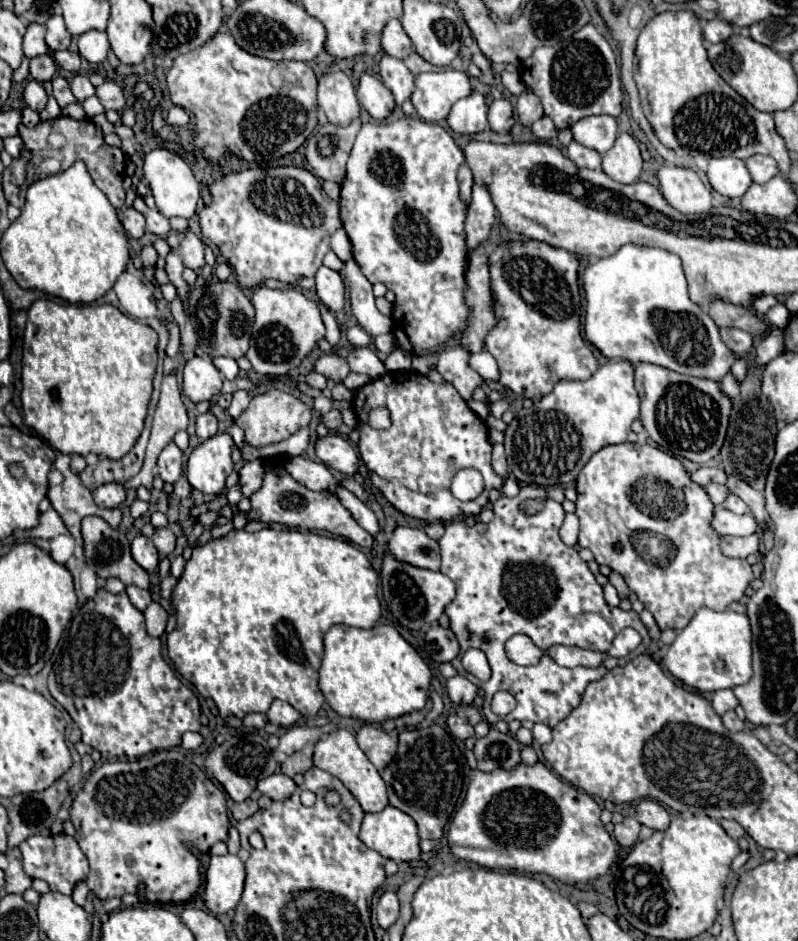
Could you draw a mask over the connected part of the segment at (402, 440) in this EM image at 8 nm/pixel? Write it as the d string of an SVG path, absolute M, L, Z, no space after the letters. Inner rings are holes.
M412 371L386 373L356 389L352 411L360 421L360 459L370 469L374 485L404 515L424 521L452 521L464 515L478 515L480 507L488 501L490 489L500 489L504 483L490 465L492 445L486 423L468 407L454 385L446 381L434 383L426 375ZM378 405L390 409L390 429L378 431L368 425L368 411ZM466 467L482 473L484 491L478 499L462 503L450 493L450 483Z

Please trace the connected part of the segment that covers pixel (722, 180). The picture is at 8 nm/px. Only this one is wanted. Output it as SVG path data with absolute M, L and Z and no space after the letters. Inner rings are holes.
M736 157L712 159L706 171L706 177L714 187L714 191L730 199L744 195L744 191L752 185L752 179L748 175L748 169L744 167L744 161Z

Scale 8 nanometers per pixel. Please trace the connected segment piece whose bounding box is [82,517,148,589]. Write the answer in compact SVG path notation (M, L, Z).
M84 517L82 519L82 537L84 537L86 563L94 569L94 573L98 577L102 577L102 579L116 577L124 585L136 585L140 589L148 589L148 573L142 567L136 567L136 561L130 555L130 543L122 531L110 527L100 517Z

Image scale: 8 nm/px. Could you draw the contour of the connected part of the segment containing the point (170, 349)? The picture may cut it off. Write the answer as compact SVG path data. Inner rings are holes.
M163 320L163 322L170 333L170 339L166 348L166 355L173 358L180 350L179 327L174 321Z

